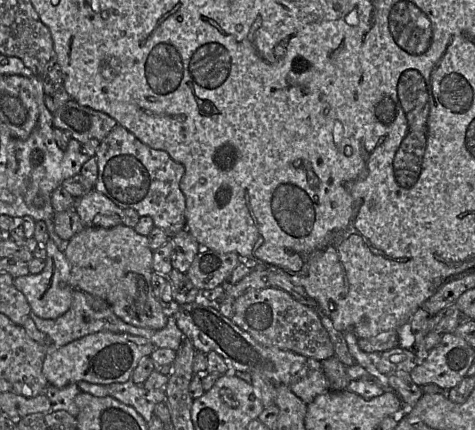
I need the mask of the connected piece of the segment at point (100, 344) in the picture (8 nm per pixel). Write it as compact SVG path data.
M29 316L23 323L27 335L46 347L42 372L49 385L63 388L79 381L93 384L124 383L131 379L139 362L156 348L148 339L128 333L102 331L86 335L62 347L52 345L49 337L37 329Z

